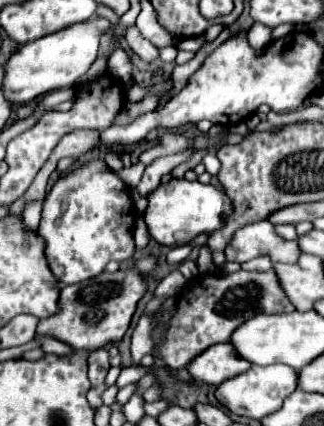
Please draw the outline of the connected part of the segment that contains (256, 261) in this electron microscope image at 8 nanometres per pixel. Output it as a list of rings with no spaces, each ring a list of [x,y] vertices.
[[[261,254],[261,256],[257,256],[257,258],[253,258],[253,260],[249,260],[249,262],[243,262],[241,264],[241,268],[243,270],[257,270],[257,272],[263,272],[263,270],[271,270],[271,258],[269,256],[265,256],[265,254]]]

